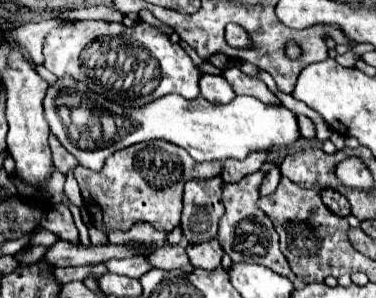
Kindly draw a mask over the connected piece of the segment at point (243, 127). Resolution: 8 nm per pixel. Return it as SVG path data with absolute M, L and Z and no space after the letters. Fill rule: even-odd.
M66 76L66 78L60 78L60 80L56 80L52 86L48 86L48 90L46 90L46 98L44 98L44 108L46 108L46 112L44 112L44 116L46 116L46 120L48 120L48 126L50 126L50 132L60 140L62 146L66 148L72 155L76 157L78 160L78 164L85 168L92 168L92 170L98 170L98 168L102 168L102 164L104 164L104 160L110 156L110 154L114 154L116 150L122 150L122 148L126 148L126 146L132 146L132 144L138 144L138 142L148 142L148 140L166 140L166 142L170 142L170 144L176 144L176 146L180 146L180 148L184 148L196 162L206 162L206 160L226 160L226 158L236 158L236 160L244 160L250 152L254 152L254 150L272 150L272 148L278 148L278 146L292 146L298 138L300 138L300 130L298 130L298 122L296 122L296 116L288 110L288 108L284 108L284 106L270 106L270 104L264 104L264 102L260 102L258 98L252 98L252 96L236 96L232 102L228 102L228 104L210 104L208 100L204 100L204 98L196 98L196 100L186 100L186 98L182 98L182 96L178 96L178 94L166 94L166 96L162 96L162 98L158 98L158 100L152 100L150 104L146 104L146 106L142 106L142 108L126 108L126 106L120 106L120 104L116 104L116 102L112 102L112 108L110 108L111 102L103 102L99 103L99 107L106 108L109 110L108 112L114 116L114 120L116 120L116 126L118 126L118 130L116 130L116 134L118 134L118 138L114 140L114 142L110 142L108 146L104 146L104 148L96 148L96 150L87 150L79 148L74 142L70 140L68 134L66 134L66 128L64 128L64 124L60 122L60 118L58 118L58 114L56 114L56 96L60 94L60 90L64 90L64 88L74 89L76 91L80 91L82 94L87 94L87 91L82 91L80 85L83 82L77 82L73 80L71 77ZM118 114L123 116L124 118L128 117L128 122L126 124L120 124L120 118L118 118Z

